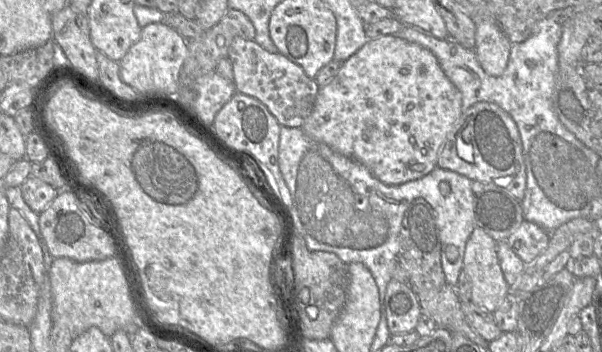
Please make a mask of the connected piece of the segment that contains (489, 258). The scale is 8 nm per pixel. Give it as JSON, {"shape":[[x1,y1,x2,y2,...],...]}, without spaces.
{"shape":[[476,227,466,243,463,270,471,282,471,301,494,312,510,292,510,286,499,264,497,242,482,228]]}

